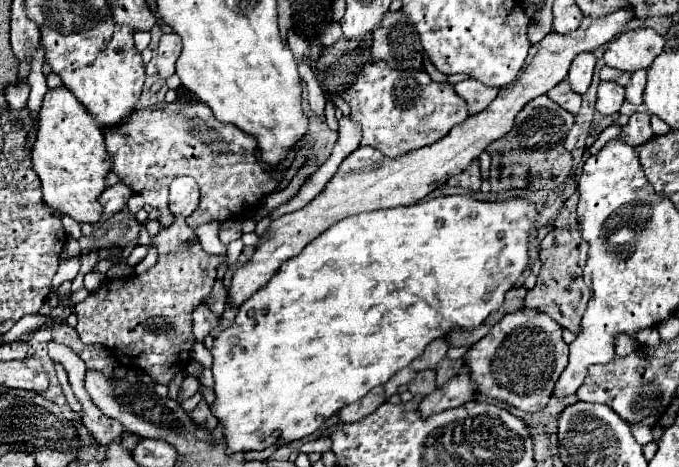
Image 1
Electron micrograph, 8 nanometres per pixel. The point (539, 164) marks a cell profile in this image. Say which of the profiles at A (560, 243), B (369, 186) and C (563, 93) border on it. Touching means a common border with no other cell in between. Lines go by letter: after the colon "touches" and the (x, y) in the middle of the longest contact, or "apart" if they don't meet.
A: apart
B: touches (514, 119)
C: touches (559, 105)

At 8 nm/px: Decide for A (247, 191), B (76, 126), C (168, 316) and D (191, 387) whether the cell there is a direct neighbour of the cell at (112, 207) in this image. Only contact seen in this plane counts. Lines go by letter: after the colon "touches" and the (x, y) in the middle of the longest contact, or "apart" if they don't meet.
A: touches (128, 186)
B: touches (100, 203)
C: apart
D: apart

